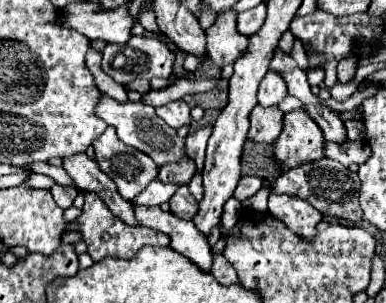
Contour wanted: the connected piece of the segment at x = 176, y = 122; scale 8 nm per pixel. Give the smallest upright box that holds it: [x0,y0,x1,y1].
[156,101,192,129]

